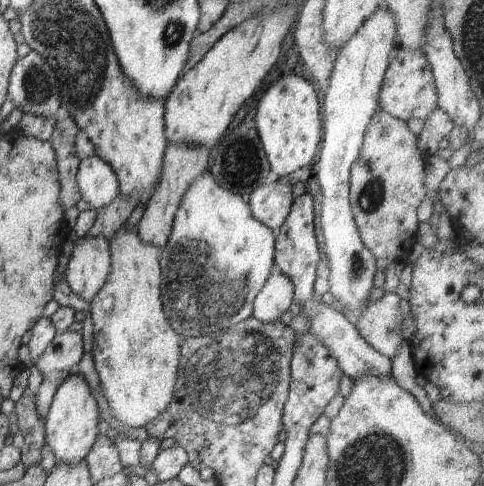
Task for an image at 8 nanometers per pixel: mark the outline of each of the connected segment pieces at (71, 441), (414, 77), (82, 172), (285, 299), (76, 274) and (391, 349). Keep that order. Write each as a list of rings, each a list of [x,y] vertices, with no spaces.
[[[76,368],[56,389],[44,423],[45,442],[50,446],[58,461],[75,465],[78,461],[85,460],[99,433],[99,412],[98,403],[92,395],[92,389],[90,389],[86,377]]]
[[[398,46],[392,51],[389,65],[383,76],[383,85],[379,94],[380,110],[397,119],[408,122],[412,118],[426,120],[431,112],[439,108],[438,91],[432,67],[422,51],[403,49]]]
[[[98,155],[83,158],[77,170],[77,183],[82,198],[95,210],[116,198],[120,183],[112,167]]]
[[[274,268],[253,300],[252,316],[265,323],[278,320],[288,311],[294,299],[292,281]]]
[[[79,237],[69,258],[65,278],[73,292],[90,302],[107,281],[110,267],[111,252],[107,237]]]
[[[386,291],[385,295],[370,303],[353,323],[358,334],[380,354],[390,360],[395,357],[402,335],[402,313],[400,296]]]

